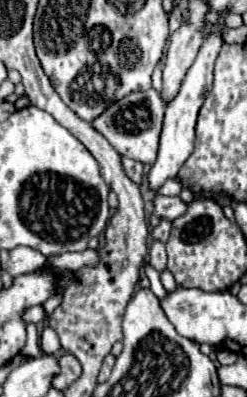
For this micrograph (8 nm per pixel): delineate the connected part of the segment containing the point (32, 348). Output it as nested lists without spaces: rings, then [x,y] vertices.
[[[27,323],[27,345],[25,345],[23,353],[29,355],[29,357],[39,357],[41,355],[39,333],[37,333],[37,327],[33,323]]]

